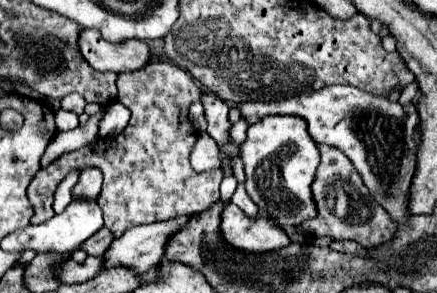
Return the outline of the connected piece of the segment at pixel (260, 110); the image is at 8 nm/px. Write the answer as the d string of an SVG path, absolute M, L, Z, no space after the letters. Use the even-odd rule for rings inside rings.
M325 85L311 93L301 93L297 97L281 99L281 101L247 101L241 105L241 115L247 123L257 123L267 115L299 115L309 123L309 135L317 143L325 143L337 149L343 149L343 153L349 157L349 161L355 165L359 175L363 177L363 183L371 191L371 195L389 211L389 215L397 223L407 221L407 201L409 201L409 185L415 175L415 159L417 159L417 147L419 147L419 133L417 123L419 115L415 105L401 105L391 103L387 97L377 97L375 93L361 91L353 85Z

